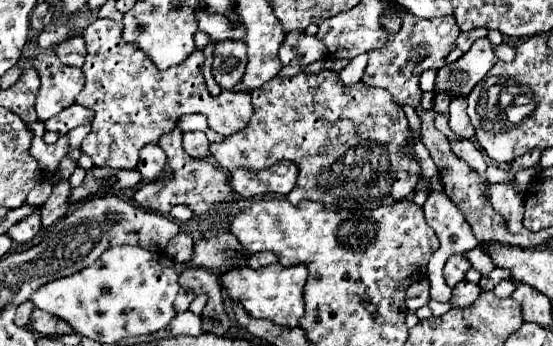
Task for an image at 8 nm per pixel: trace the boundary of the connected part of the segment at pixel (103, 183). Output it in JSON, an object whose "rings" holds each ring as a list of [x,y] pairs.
{"rings":[[[90,168],[82,186],[72,188],[70,200],[80,200],[90,194],[112,194],[124,188],[134,188],[142,182],[138,170],[114,170],[114,168]]]}

